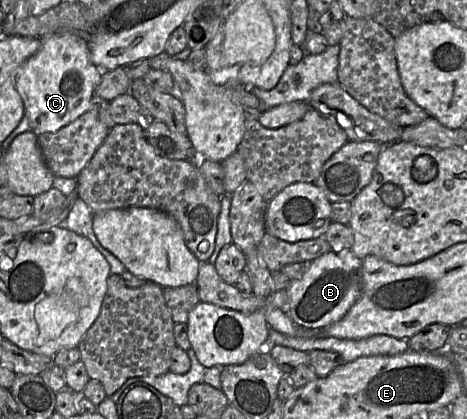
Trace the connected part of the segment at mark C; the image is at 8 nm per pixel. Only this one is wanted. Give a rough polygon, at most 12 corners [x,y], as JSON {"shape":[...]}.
{"shape":[[41,37],[16,78],[32,131],[86,112],[102,74],[87,42]]}

